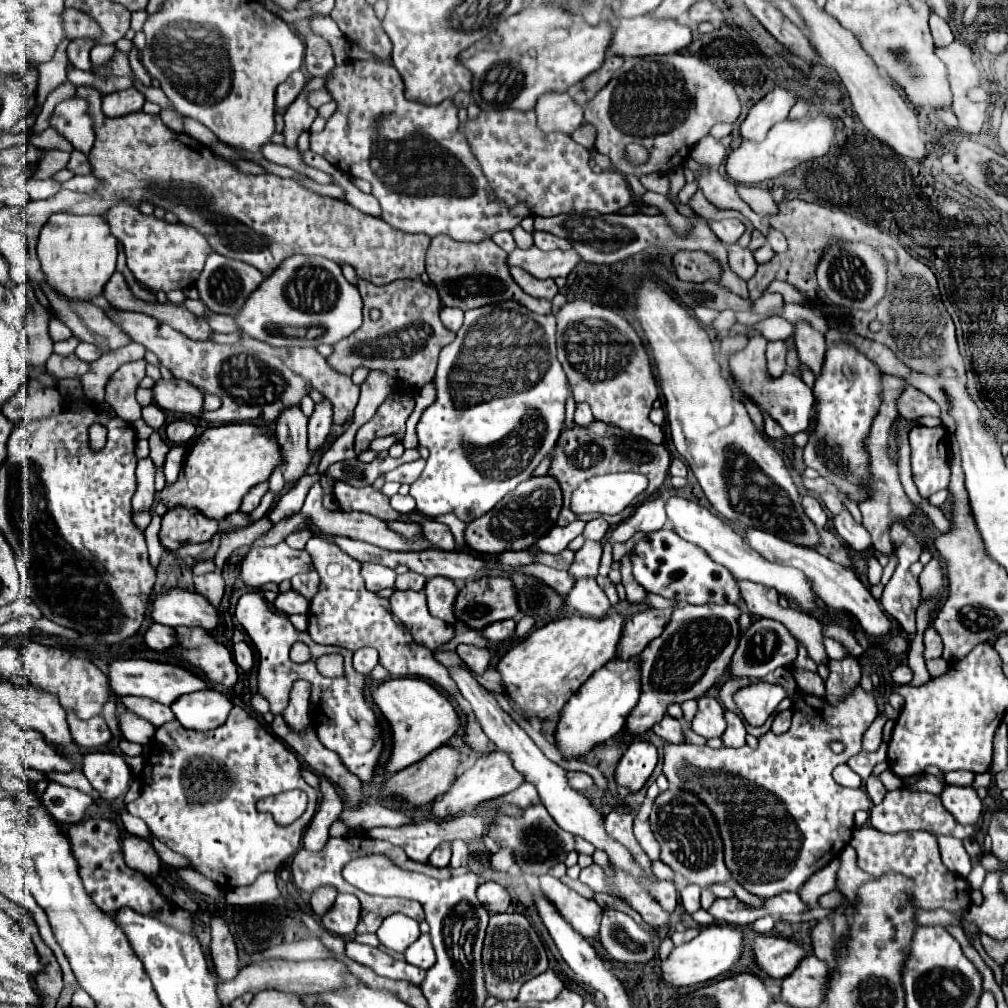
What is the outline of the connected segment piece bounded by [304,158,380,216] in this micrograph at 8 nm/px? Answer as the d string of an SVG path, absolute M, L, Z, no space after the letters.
M304 158L304 162L306 162L308 166L312 166L312 168L324 170L324 172L328 172L330 176L334 176L334 178L336 178L336 182L338 182L338 186L342 186L342 188L346 190L346 200L348 200L352 206L356 206L358 210L362 210L362 212L366 212L366 214L380 216L380 206L378 206L378 200L376 200L372 194L364 194L364 192L360 192L360 190L358 190L358 188L350 182L350 178L348 178L346 174L342 174L342 170L334 168L328 160Z

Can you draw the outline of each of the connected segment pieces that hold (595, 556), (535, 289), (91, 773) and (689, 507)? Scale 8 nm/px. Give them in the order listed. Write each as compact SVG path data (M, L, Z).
M586 540L586 544L576 552L576 558L570 566L570 574L576 578L596 578L598 576L598 566L600 566L600 556L602 556L602 542Z
M510 268L512 278L516 280L516 284L530 296L534 298L546 298L552 300L558 294L558 286L554 280L538 280L532 274L526 274L526 270L522 268Z
M102 750L84 754L82 772L104 800L114 800L124 794L132 778L124 756Z
M672 496L666 502L666 512L668 512L668 520L674 526L678 536L682 536L684 540L688 540L692 544L702 546L714 562L726 566L736 578L776 588L778 594L786 596L790 602L798 604L802 610L816 614L816 616L818 614L828 616L824 602L818 600L818 594L814 594L814 588L810 586L810 578L806 578L800 570L794 570L794 568L788 568L788 566L778 566L774 562L766 562L766 558L762 558L762 554L758 554L754 548L750 548L750 544L746 542L746 538L742 534L734 532L722 518L718 518L710 510L706 510L706 508L694 504L694 502L688 502L684 498Z

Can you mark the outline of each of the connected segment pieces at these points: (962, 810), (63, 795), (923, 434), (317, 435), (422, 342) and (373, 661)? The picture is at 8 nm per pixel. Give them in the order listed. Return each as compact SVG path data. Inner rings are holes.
M944 786L942 804L946 810L958 818L960 824L976 824L982 812L982 802L972 786Z
M56 782L48 784L48 790L44 792L42 800L46 810L58 822L80 822L86 816L86 810L94 804L92 796Z
M914 426L910 430L910 450L912 450L912 478L922 498L930 498L938 490L944 490L950 480L948 452L946 452L946 430L944 426Z
M324 400L322 404L316 406L314 414L308 420L308 446L312 454L322 450L330 434L330 426L332 426L332 406L328 400Z
M358 278L358 292L364 300L364 324L354 334L334 344L334 352L328 358L330 366L346 376L358 366L382 370L412 388L422 388L432 382L440 350L456 338L456 334L440 322L440 298L434 286L424 284L420 278L396 280L386 286L374 286L372 282ZM372 308L382 312L376 322L370 320Z
M370 646L358 648L358 650L354 652L352 662L354 662L354 670L366 676L366 674L378 664L378 652L376 652L374 648L370 648Z

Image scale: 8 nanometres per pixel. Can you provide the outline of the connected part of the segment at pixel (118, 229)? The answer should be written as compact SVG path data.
M118 202L118 206L110 208L104 218L110 222L112 234L122 242L128 258L128 268L134 272L136 280L152 290L184 290L196 282L206 262L206 256L212 252L210 244L198 230L192 226L170 224L156 216L144 216L138 206L130 206L130 202Z

